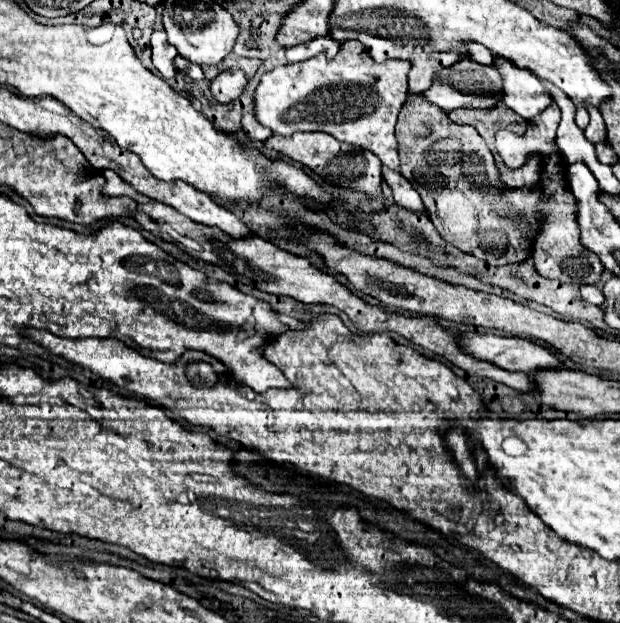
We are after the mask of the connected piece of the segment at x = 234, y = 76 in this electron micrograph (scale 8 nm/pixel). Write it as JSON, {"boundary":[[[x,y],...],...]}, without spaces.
{"boundary":[[[225,70],[211,80],[211,94],[219,104],[227,104],[241,96],[247,76],[241,70]]]}

